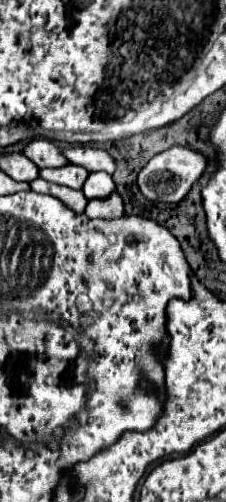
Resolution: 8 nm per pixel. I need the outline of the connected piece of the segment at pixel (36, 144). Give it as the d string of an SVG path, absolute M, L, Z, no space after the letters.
M32 140L24 146L22 154L32 160L38 168L60 168L68 164L62 152L50 140Z

